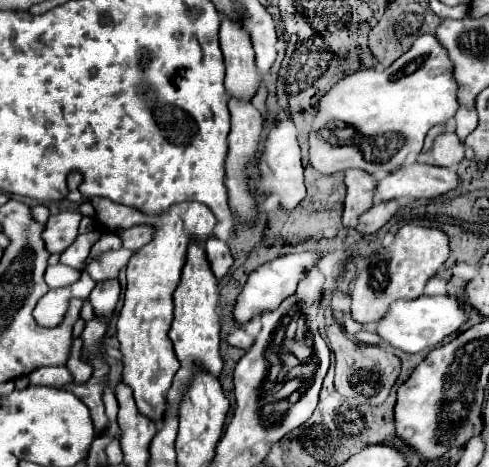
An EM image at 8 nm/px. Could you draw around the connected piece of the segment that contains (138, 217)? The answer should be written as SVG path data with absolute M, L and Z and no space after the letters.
M93 199L93 207L97 211L97 229L101 231L119 233L139 223L151 223L155 227L153 241L129 259L127 291L117 321L117 339L121 343L121 355L125 355L121 359L123 383L133 389L137 409L151 421L161 423L167 409L165 391L171 387L173 377L179 369L179 359L175 357L173 343L167 335L173 319L173 291L179 285L179 275L185 263L185 249L191 241L191 235L197 241L205 241L213 235L217 221L211 209L201 203L175 203L159 215L145 215L135 207L109 199Z

